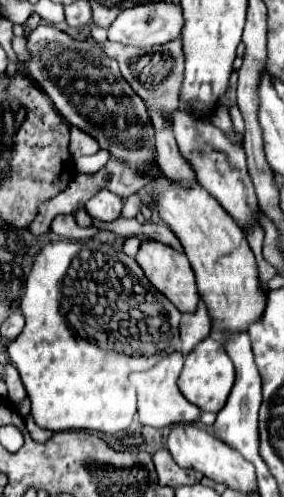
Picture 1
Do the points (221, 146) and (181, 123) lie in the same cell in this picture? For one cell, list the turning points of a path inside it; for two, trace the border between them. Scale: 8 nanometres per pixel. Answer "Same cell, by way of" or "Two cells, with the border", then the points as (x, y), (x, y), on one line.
Same cell, by way of (194, 144)

